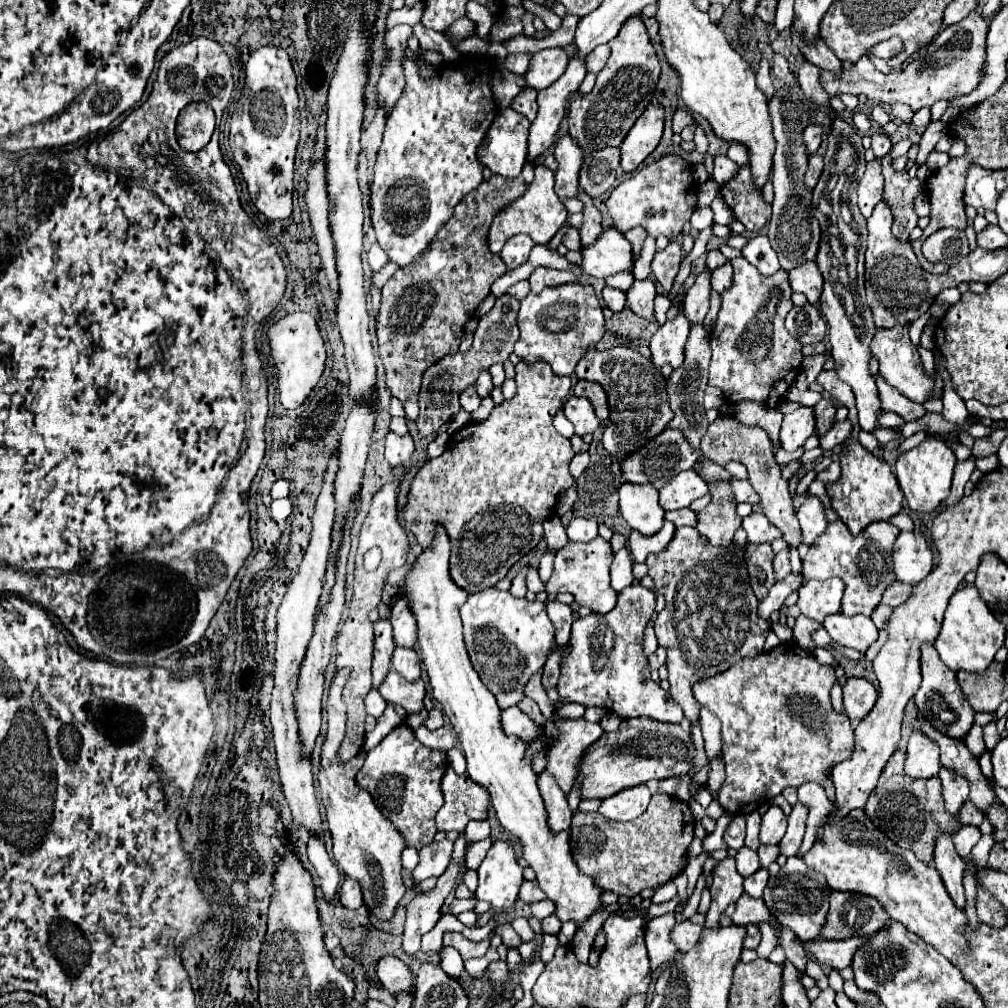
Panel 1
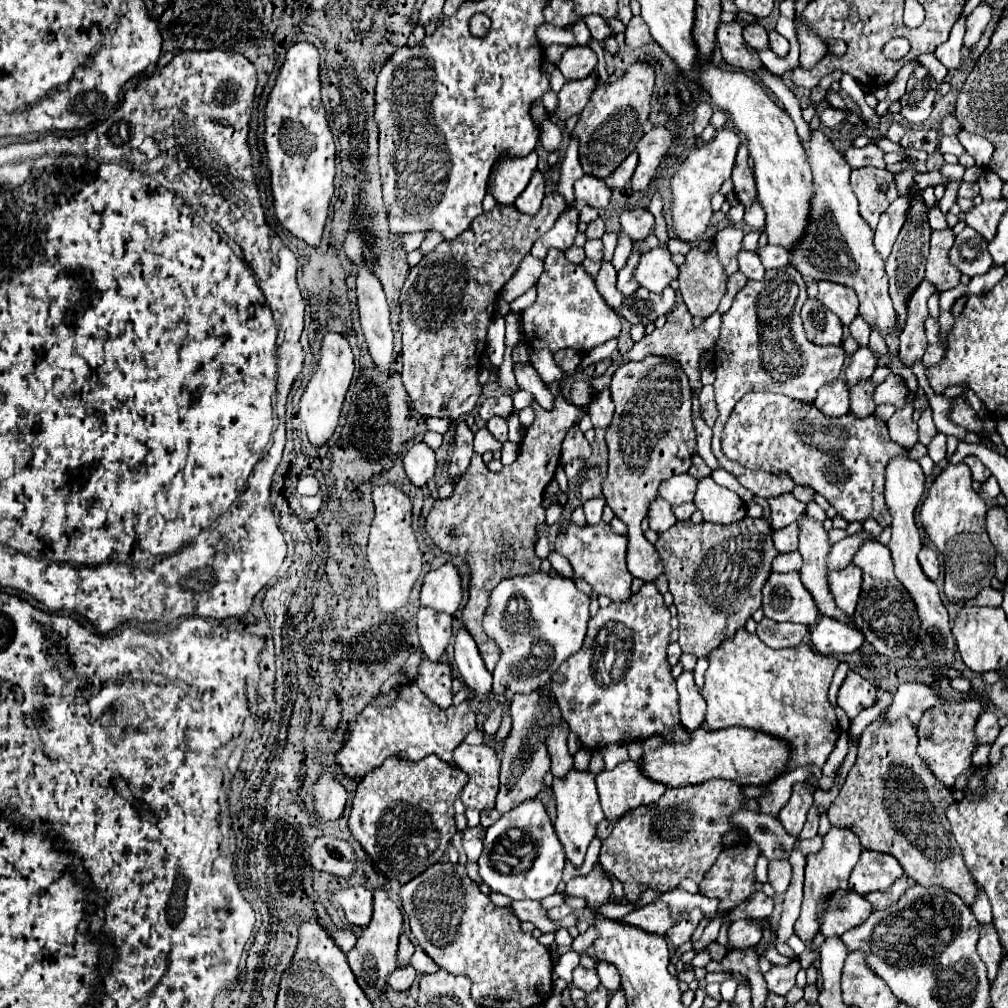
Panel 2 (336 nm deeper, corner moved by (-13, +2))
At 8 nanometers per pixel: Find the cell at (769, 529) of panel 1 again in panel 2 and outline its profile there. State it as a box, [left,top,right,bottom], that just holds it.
[773,522,799,552]

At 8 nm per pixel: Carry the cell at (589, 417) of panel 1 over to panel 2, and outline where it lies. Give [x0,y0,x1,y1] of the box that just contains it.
[587,390,615,428]

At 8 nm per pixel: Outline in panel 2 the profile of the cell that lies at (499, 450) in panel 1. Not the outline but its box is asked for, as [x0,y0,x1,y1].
[425,348,587,672]

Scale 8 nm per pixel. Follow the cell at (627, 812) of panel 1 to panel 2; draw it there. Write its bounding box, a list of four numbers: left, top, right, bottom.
[595,760,667,820]

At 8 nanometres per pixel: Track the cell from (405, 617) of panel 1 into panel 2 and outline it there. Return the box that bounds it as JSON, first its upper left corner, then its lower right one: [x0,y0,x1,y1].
[421,564,461,614]

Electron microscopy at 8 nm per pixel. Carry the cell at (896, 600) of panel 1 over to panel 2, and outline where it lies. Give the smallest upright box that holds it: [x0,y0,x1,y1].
[967,588,1003,606]

